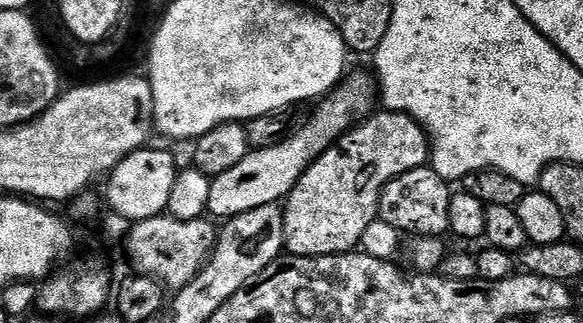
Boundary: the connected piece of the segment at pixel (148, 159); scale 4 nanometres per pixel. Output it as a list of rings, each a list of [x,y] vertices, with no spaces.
[[[148,146],[142,150],[136,150],[121,161],[108,176],[105,203],[107,207],[109,204],[115,215],[125,221],[150,219],[167,211],[170,195],[180,170],[170,153],[153,148]]]

